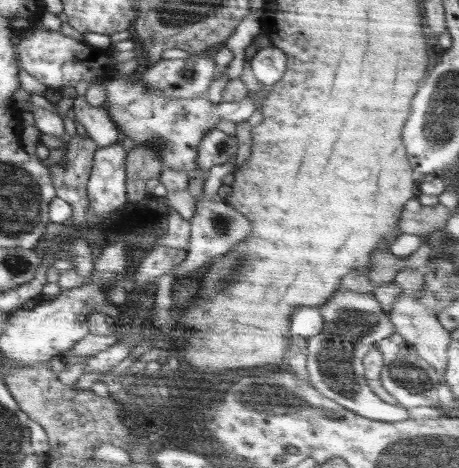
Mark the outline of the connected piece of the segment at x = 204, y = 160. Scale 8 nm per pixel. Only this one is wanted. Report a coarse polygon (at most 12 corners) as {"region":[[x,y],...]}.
{"region":[[216,128],[198,145],[196,163],[208,172],[230,162],[238,139]]}

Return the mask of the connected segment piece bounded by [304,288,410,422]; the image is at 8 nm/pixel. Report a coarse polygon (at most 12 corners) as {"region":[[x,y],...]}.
{"region":[[340,290],[308,338],[308,381],[378,422],[404,405],[368,387],[363,358],[395,333],[373,292]]}

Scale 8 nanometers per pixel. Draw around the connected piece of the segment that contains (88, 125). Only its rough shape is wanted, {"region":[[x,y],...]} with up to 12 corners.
{"region":[[86,94],[74,98],[78,122],[97,148],[116,143],[117,124]]}

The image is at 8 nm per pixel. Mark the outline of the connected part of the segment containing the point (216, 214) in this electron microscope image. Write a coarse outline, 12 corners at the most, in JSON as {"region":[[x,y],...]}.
{"region":[[200,194],[176,277],[193,278],[248,237],[252,224],[218,194]]}

